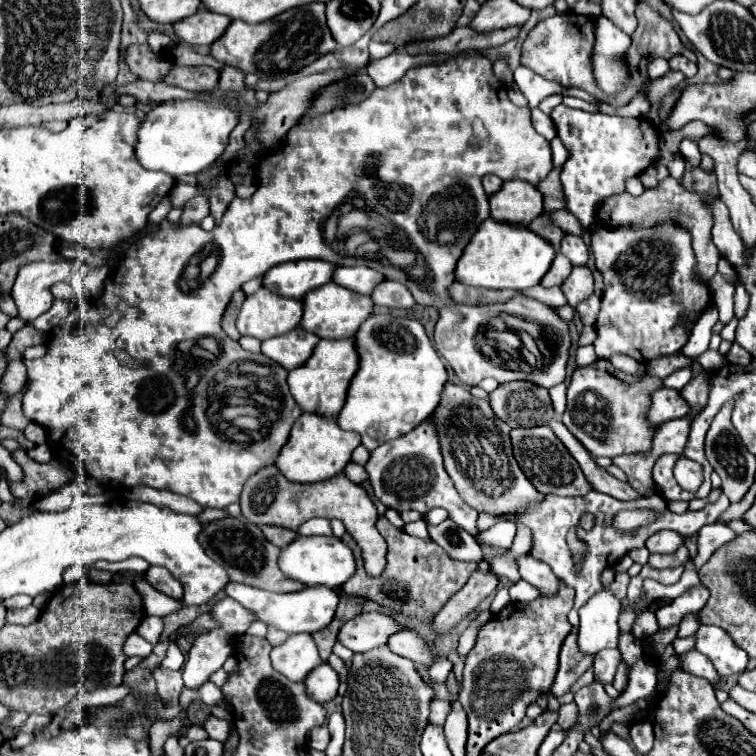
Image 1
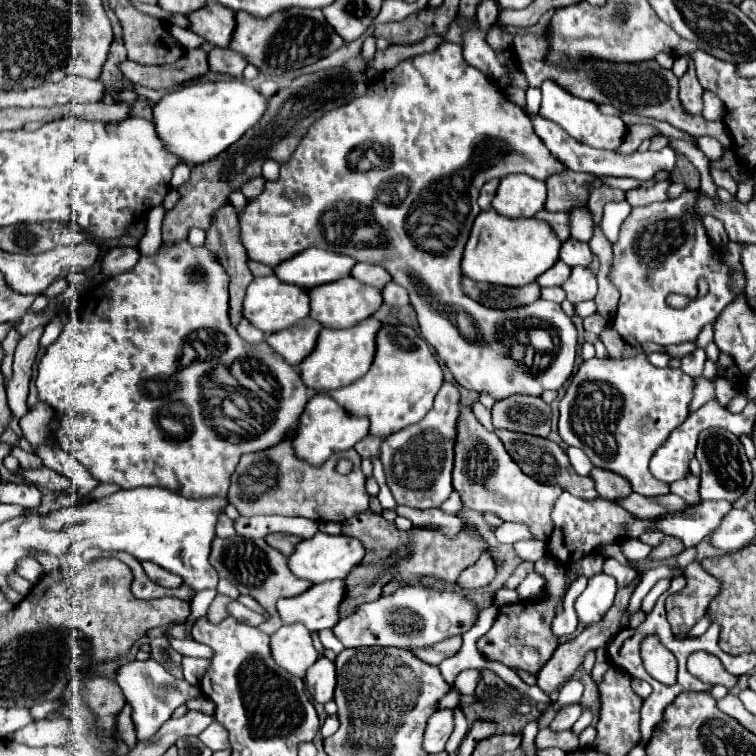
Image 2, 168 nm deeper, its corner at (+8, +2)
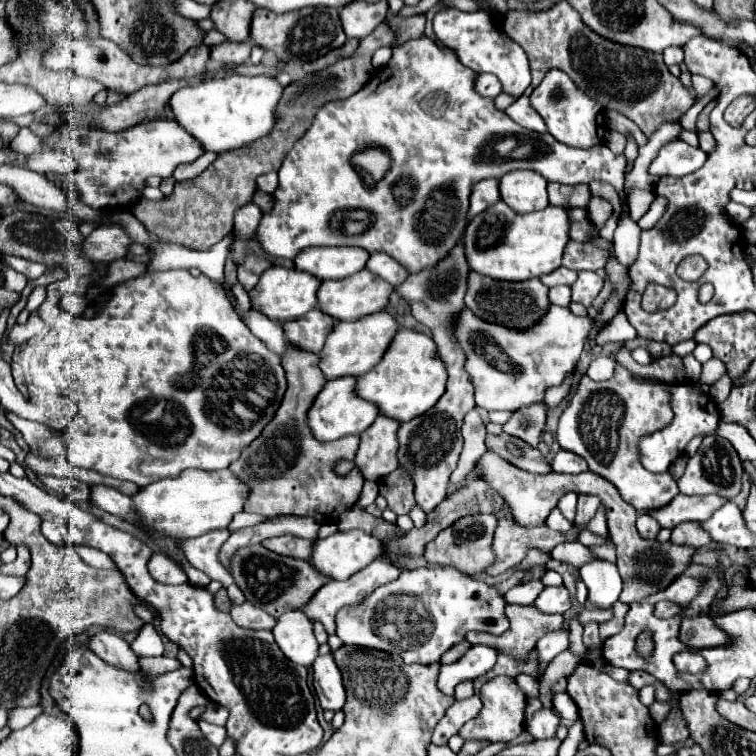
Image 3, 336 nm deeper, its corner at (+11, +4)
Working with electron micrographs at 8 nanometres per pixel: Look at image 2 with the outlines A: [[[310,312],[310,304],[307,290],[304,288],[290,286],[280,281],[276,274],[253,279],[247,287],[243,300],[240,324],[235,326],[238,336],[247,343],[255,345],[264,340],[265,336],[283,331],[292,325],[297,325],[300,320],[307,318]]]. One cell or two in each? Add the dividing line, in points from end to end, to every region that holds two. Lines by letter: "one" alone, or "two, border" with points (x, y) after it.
A: two, border (243, 318), (246, 318), (259, 328), (265, 335)

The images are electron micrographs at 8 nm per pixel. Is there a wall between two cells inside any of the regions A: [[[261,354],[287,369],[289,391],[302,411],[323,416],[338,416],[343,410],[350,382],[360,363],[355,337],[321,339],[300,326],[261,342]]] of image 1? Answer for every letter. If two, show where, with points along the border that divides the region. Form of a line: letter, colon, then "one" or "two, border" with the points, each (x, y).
A: two, border (320, 338), (313, 347), (309, 357), (289, 372)

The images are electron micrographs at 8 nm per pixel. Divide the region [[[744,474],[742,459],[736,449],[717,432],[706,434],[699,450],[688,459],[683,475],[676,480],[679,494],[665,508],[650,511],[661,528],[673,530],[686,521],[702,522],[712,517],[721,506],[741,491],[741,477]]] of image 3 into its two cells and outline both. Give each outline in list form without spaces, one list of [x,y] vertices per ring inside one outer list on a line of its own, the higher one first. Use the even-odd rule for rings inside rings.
[[[717,432],[706,434],[699,450],[688,459],[683,475],[676,480],[679,492],[683,495],[704,496],[717,495],[731,500],[741,491],[741,477],[744,474],[742,459],[736,449],[724,437]]]
[[[677,494],[665,508],[650,511],[661,528],[673,530],[675,526],[686,521],[702,522],[712,517],[727,500],[714,494],[690,496]]]

